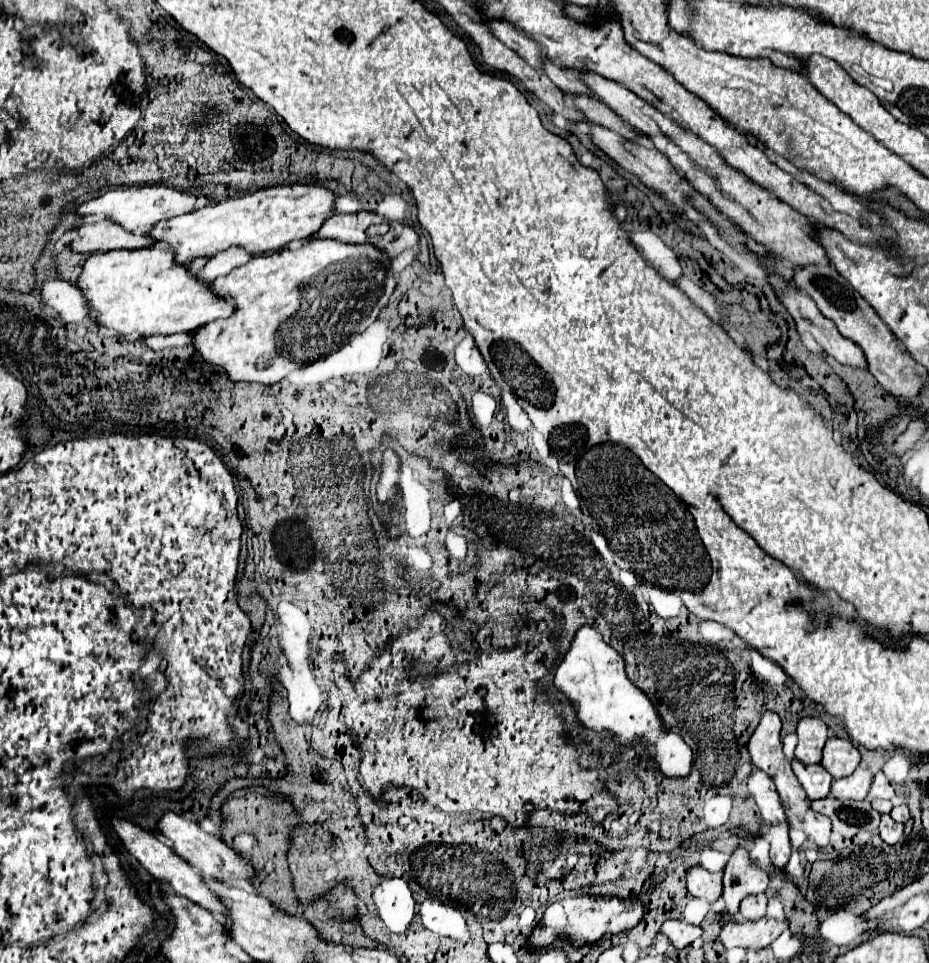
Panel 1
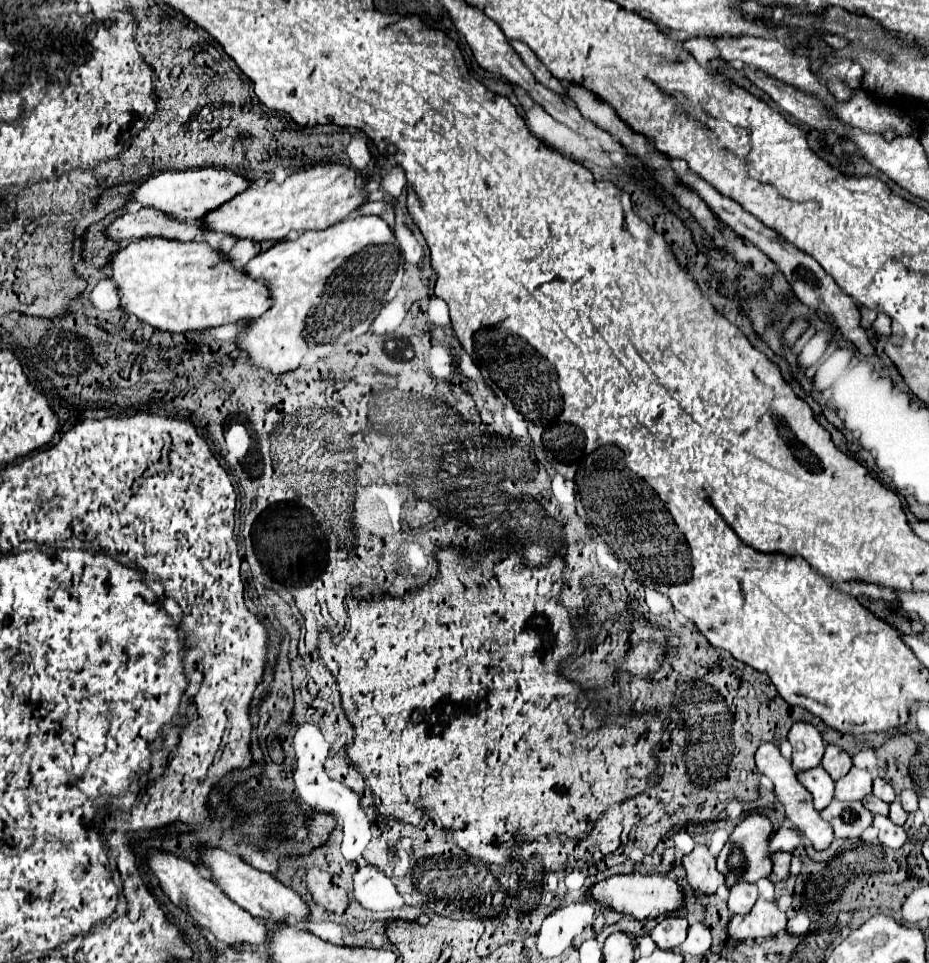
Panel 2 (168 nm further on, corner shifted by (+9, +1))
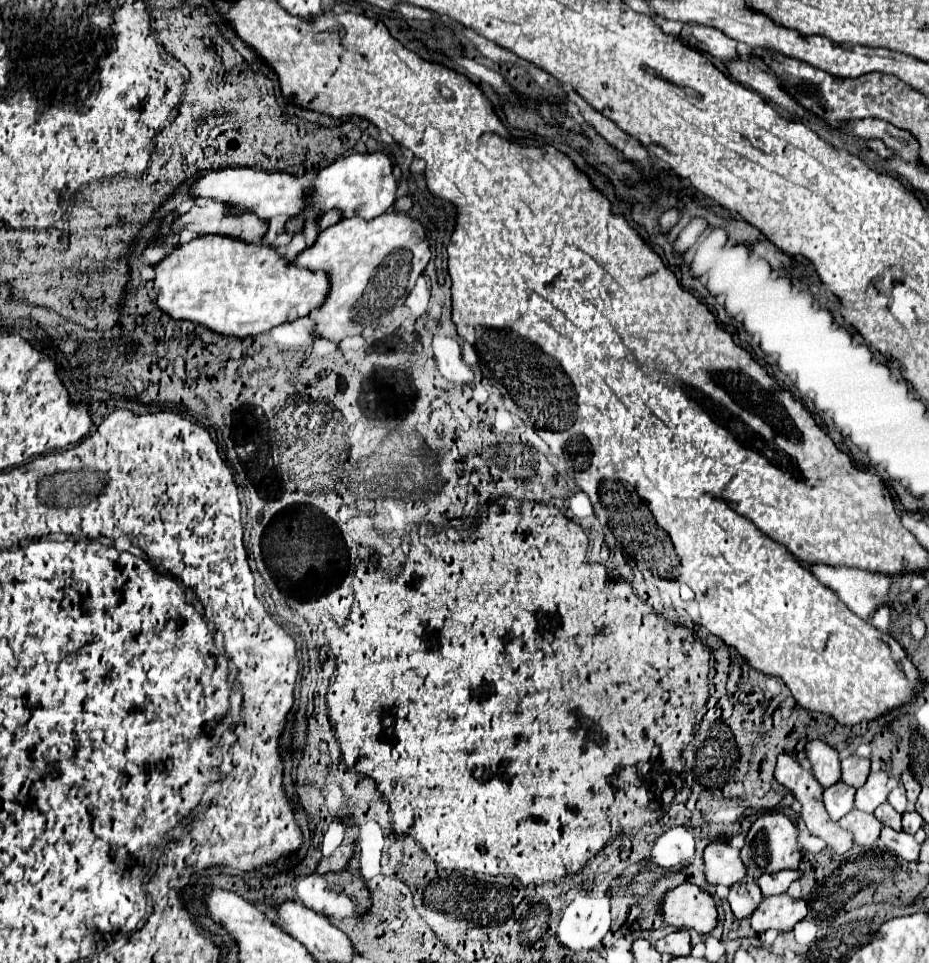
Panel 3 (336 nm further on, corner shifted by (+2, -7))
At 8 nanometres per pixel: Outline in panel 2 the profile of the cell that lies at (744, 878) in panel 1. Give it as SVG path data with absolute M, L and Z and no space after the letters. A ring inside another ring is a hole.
M749 815L735 827L735 831L731 833L729 841L725 843L725 847L721 849L721 853L717 857L717 871L721 875L725 875L725 883L729 889L741 881L755 883L761 877L769 877L769 873L771 873L771 859L769 859L771 851L769 851L769 843L767 843L769 833L771 833L771 823L763 815Z

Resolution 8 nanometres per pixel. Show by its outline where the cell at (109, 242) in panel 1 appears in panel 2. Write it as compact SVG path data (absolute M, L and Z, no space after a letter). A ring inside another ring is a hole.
M139 209L135 213L125 213L117 217L107 229L105 237L119 243L129 245L135 239L143 237L161 237L161 239L177 239L177 241L193 241L195 235L203 233L199 223L187 223L187 221L171 221L155 211Z

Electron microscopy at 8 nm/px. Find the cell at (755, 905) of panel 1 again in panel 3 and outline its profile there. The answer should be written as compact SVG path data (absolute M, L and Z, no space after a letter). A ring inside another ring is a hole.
M742 881L742 883L736 883L730 887L728 903L730 903L736 919L750 917L760 901L762 901L762 893L760 893L756 883L744 883Z

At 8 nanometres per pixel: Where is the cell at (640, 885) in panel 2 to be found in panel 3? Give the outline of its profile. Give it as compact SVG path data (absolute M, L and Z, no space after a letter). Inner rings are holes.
M682 883L668 891L660 909L668 925L694 929L698 935L708 935L718 925L718 911L712 895L690 883Z

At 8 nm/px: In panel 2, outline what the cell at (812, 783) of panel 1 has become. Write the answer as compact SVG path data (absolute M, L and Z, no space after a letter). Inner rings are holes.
M823 767L809 769L809 771L799 771L797 777L799 777L799 783L811 793L813 805L815 805L817 811L831 803L835 781L831 781L831 777L825 773Z

